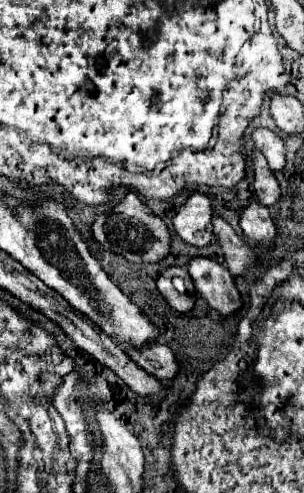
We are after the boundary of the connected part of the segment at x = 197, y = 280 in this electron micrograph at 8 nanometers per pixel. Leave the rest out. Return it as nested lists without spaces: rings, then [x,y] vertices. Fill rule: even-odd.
[[[190,258],[188,274],[192,276],[198,294],[220,314],[232,314],[242,306],[232,274],[212,258]]]

